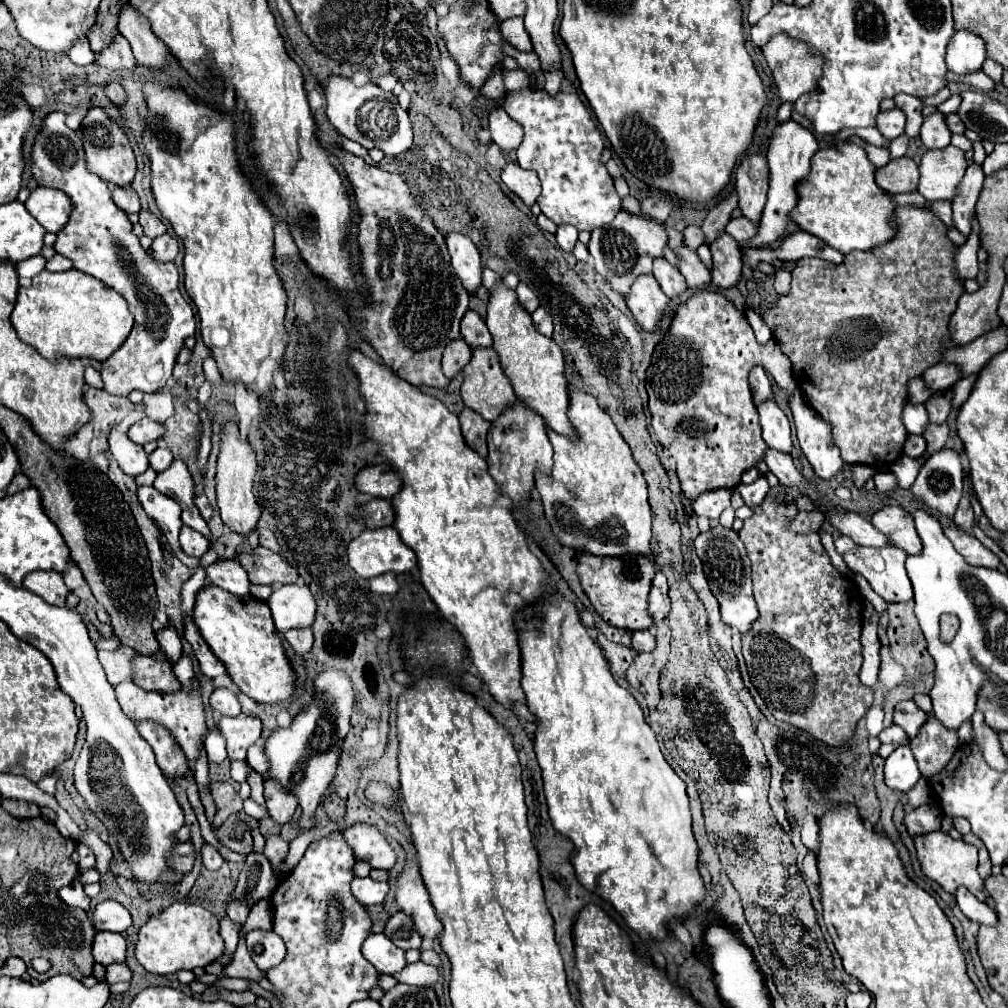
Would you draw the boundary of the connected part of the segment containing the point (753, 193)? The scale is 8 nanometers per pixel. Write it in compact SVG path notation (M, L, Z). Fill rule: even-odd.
M763 154L745 156L735 172L735 188L743 216L759 222L769 190L769 164Z

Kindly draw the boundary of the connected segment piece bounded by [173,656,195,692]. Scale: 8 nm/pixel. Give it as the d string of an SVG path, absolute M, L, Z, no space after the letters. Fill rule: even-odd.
M181 656L181 660L173 666L173 672L175 672L175 676L179 678L179 682L183 684L183 688L187 688L189 692L193 690L191 686L193 686L193 666L191 666L191 660L187 658L187 656Z

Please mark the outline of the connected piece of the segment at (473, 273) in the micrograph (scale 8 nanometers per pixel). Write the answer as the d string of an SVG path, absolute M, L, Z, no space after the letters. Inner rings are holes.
M449 232L447 248L449 248L451 264L457 276L461 278L463 286L467 288L467 292L475 292L475 288L481 286L481 260L477 246L471 242L471 238L459 232Z

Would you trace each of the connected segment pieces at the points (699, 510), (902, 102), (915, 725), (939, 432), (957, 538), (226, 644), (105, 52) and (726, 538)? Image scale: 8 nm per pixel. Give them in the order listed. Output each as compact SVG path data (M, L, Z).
M709 490L703 492L695 502L693 510L697 516L719 518L725 508L731 506L731 490Z
M897 94L895 98L895 106L899 110L905 112L907 116L907 124L905 124L905 134L909 138L917 138L919 136L919 128L921 128L921 122L923 122L923 116L921 116L921 108L923 108L923 102L915 96L907 96L907 94Z
M913 700L899 702L895 706L895 718L893 718L893 722L897 726L901 726L909 734L909 738L913 738L919 732L919 728L923 726L925 720L927 720L927 714L923 710L919 710Z
M927 424L927 426L925 426L925 432L923 432L923 436L925 436L925 440L927 440L927 450L925 450L923 456L929 458L933 452L939 452L939 450L943 448L945 440L947 440L947 434L949 434L947 424L941 424L941 426L937 426L937 424Z
M955 526L943 530L945 536L953 542L955 550L965 558L971 566L983 566L983 568L997 568L1001 564L999 556L985 548L973 534L967 534L963 530L957 530Z
M209 584L209 586L203 586L195 596L193 622L199 628L203 640L209 644L211 652L225 664L227 674L241 688L243 694L247 694L249 698L253 698L261 704L277 704L277 702L285 700L291 694L295 674L289 666L289 660L287 660L287 656L283 652L283 646L281 646L281 640L275 632L275 626L271 624L269 608L263 600L255 600L249 594L247 596L235 596L235 594L219 588L219 586Z
M117 34L109 46L105 46L99 54L95 54L95 64L109 68L109 70L121 70L121 68L133 68L135 56L131 52L129 42Z
M723 526L711 528L709 532L699 534L695 538L695 550L699 560L703 562L709 588L713 596L719 600L723 622L737 628L739 632L747 632L747 628L751 628L751 622L757 618L757 606L751 592L751 564L745 546L739 540L739 534Z

